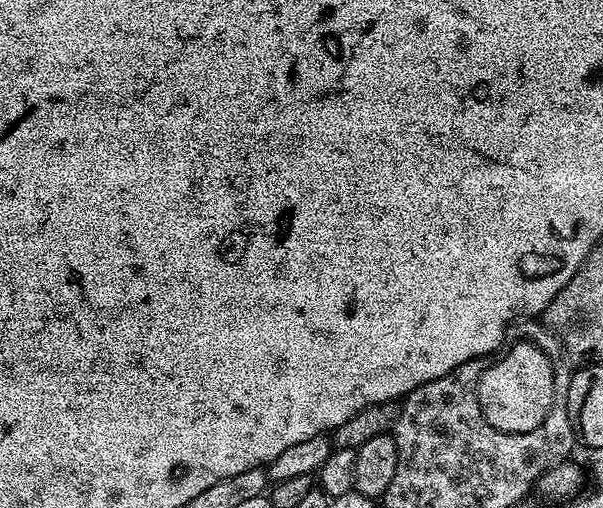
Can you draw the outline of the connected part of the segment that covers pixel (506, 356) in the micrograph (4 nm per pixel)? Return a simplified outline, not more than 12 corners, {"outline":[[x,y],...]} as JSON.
{"outline":[[512,344],[483,367],[477,401],[502,433],[527,433],[556,399],[554,364]]}

